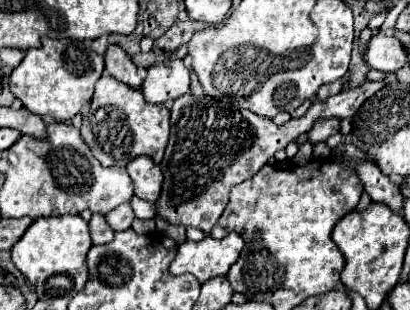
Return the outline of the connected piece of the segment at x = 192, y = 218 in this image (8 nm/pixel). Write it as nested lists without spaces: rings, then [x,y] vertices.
[[[386,80],[364,82],[358,88],[348,88],[336,96],[330,96],[324,104],[316,100],[306,116],[290,120],[284,126],[276,126],[270,118],[256,116],[250,110],[220,102],[210,96],[196,98],[192,94],[184,94],[172,104],[170,142],[160,162],[164,184],[156,202],[156,218],[166,220],[168,224],[198,228],[204,234],[210,234],[228,204],[232,186],[252,178],[262,166],[274,160],[276,150],[286,148],[302,132],[308,132],[318,118],[350,118],[372,94],[382,90],[386,84]]]

